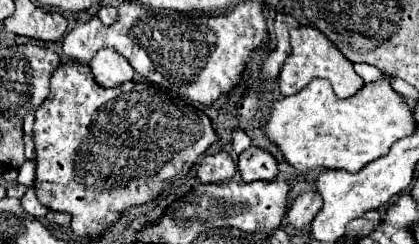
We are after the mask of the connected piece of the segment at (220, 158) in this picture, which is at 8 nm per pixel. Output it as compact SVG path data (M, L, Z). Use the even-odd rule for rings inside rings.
M226 151L204 157L198 167L198 179L202 183L224 183L230 181L234 175L236 175L236 163Z

